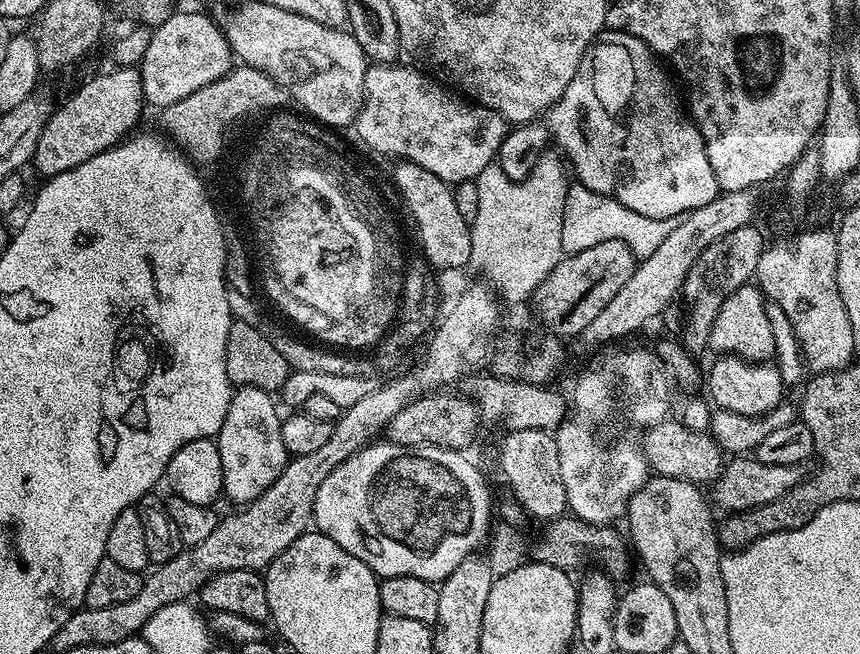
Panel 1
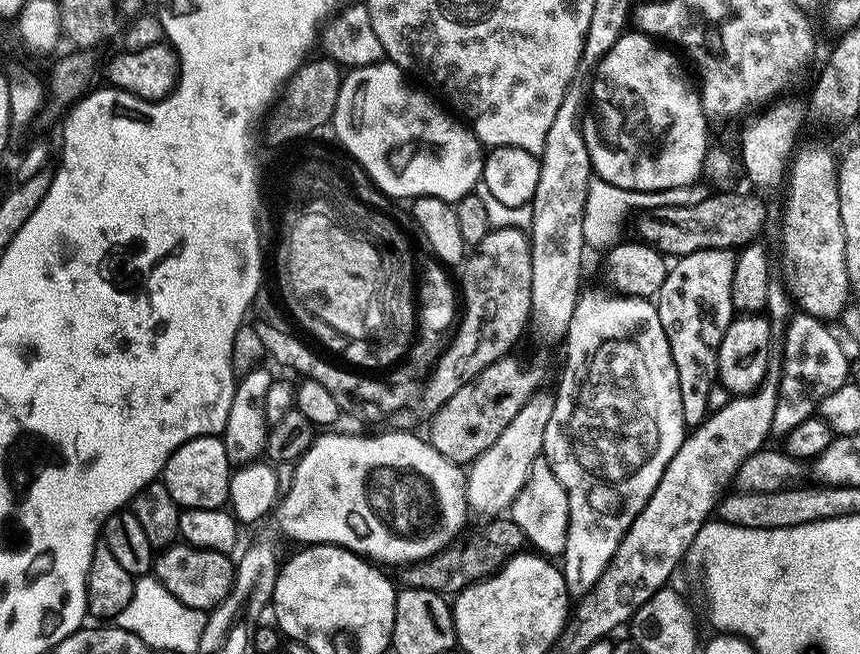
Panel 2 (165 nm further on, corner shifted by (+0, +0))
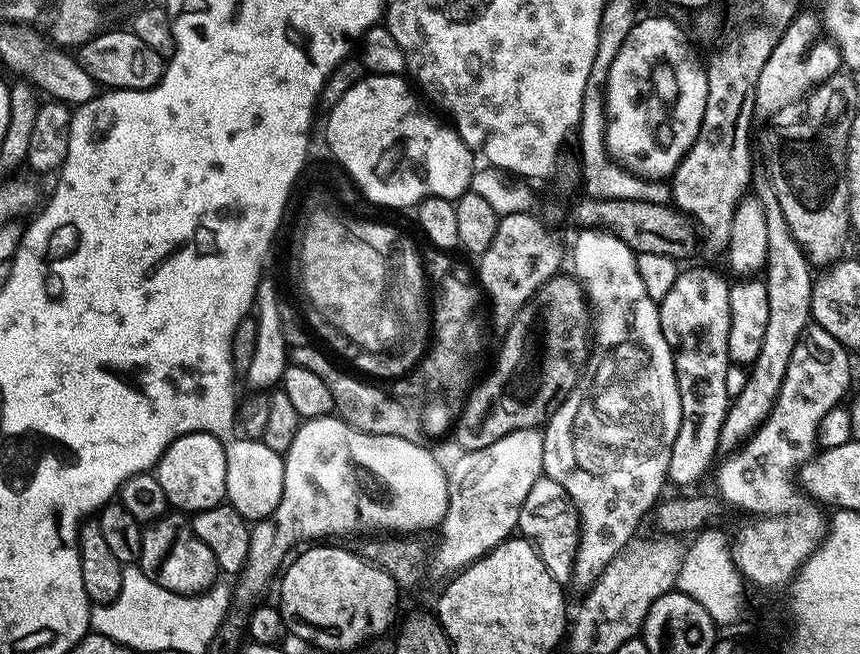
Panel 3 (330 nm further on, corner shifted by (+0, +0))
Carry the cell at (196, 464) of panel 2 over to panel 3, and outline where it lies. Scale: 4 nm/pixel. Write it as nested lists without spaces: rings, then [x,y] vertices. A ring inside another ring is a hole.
[[[191,432],[178,438],[162,454],[162,458],[156,463],[154,474],[162,485],[169,505],[177,513],[195,514],[225,503],[227,488],[224,447],[225,441],[210,434]]]

